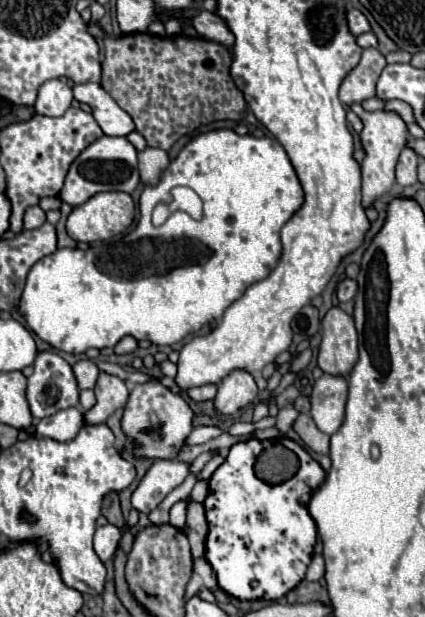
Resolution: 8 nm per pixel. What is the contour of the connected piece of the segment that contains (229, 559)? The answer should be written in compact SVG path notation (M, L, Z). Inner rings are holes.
M283 437L281 444L293 451L299 461L301 469L297 471L297 477L291 477L289 481L283 481L279 485L265 485L261 479L255 477L253 465L257 455L261 453L263 441L259 439L247 439L241 443L235 443L225 459L225 463L213 473L209 479L209 495L205 499L205 517L209 523L209 533L205 537L205 561L213 567L213 575L217 579L219 589L223 589L229 597L241 599L241 601L275 601L295 589L303 577L305 569L311 561L315 539L317 539L317 525L313 517L307 511L307 503L311 499L311 493L325 481L325 471L321 465L295 441Z

